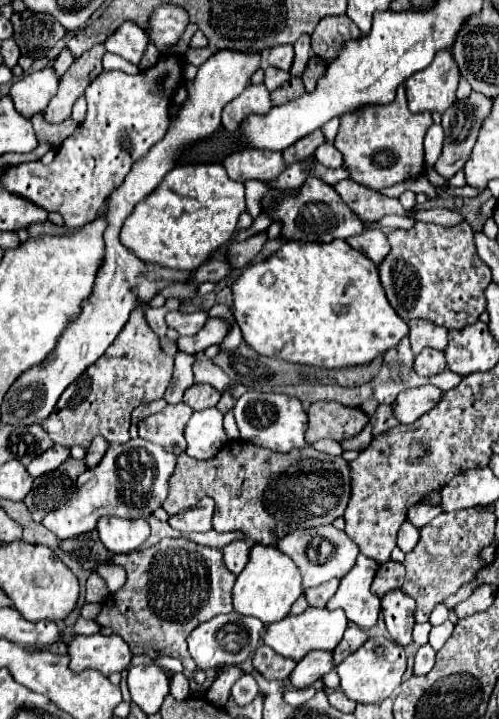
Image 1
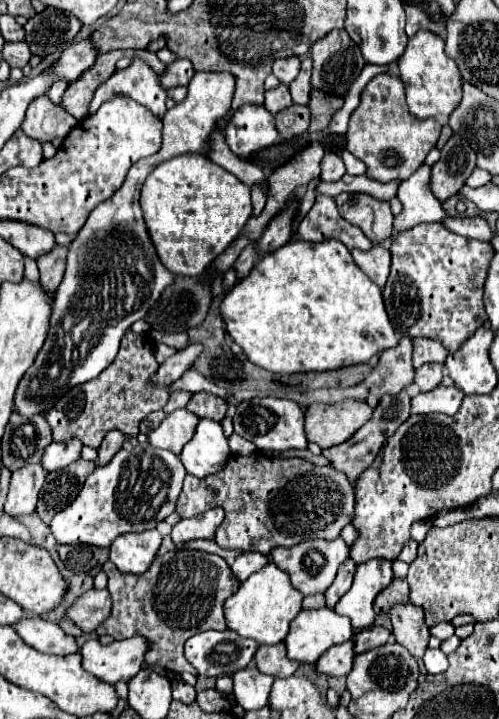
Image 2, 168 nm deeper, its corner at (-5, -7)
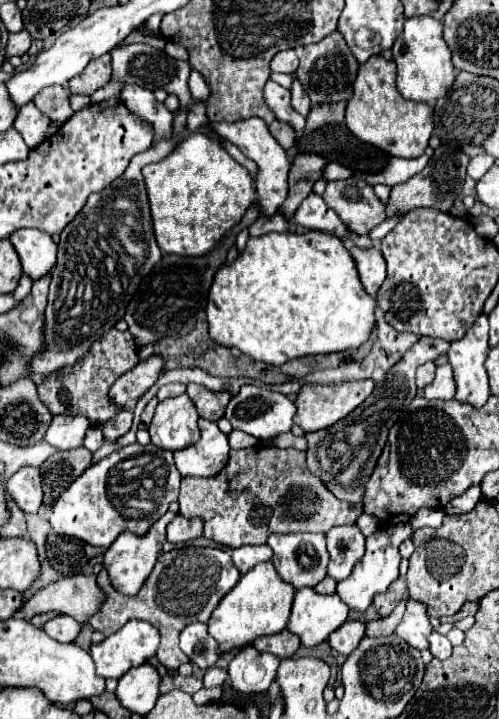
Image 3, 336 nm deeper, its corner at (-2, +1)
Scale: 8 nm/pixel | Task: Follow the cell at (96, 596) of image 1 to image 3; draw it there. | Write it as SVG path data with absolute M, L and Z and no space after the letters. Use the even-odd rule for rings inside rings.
M70 575L52 585L36 591L24 605L14 613L14 619L32 619L34 615L56 611L74 615L78 623L86 623L90 613L100 605L102 593L98 593L94 575Z

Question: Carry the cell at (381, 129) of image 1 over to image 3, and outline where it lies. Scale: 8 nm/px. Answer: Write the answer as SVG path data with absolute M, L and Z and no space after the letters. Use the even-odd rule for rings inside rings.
M376 55L358 69L354 93L346 107L346 127L360 141L376 145L394 157L420 157L428 147L428 139L434 129L434 117L428 103L408 101L398 93L396 63Z

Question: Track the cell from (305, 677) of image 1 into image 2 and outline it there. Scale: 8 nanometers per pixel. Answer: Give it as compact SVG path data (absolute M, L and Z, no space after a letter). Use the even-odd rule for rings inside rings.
M347 641L345 645L335 645L333 649L325 651L317 665L315 665L315 671L319 675L327 675L327 677L343 677L349 673L351 665L353 665L353 643Z

